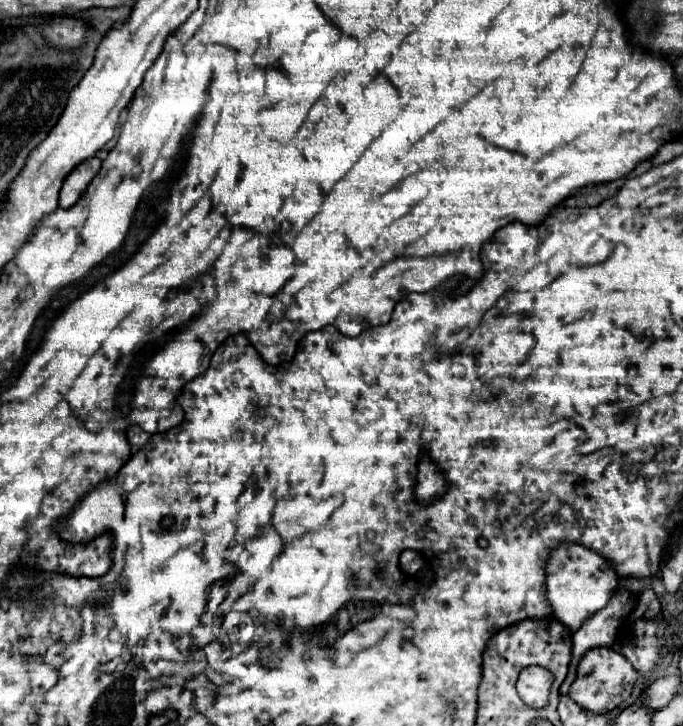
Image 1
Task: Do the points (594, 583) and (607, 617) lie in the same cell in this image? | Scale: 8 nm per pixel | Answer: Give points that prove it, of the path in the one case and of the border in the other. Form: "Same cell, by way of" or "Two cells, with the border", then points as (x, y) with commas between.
Two cells, with the border (574, 632), (579, 630), (580, 626), (590, 616), (596, 615), (596, 612), (605, 608), (608, 602), (615, 596), (619, 587)

